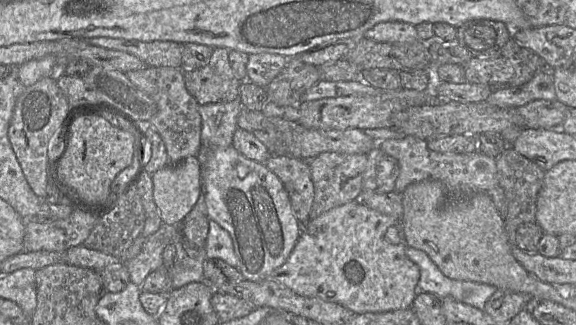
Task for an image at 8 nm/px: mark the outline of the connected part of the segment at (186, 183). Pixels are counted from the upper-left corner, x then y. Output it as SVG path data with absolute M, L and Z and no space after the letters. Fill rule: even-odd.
M196 156L169 164L152 174L153 199L162 222L180 224L195 206L201 188L201 165Z

